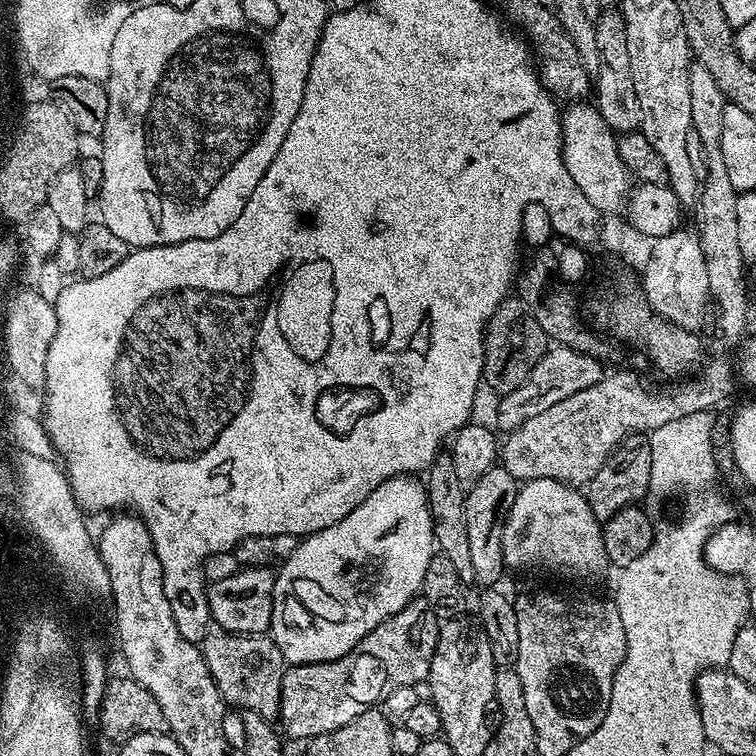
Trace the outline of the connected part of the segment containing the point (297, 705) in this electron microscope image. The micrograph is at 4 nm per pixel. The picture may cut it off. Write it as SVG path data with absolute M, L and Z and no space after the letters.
M414 598L398 614L374 626L342 658L285 667L278 717L283 735L307 742L316 735L330 734L346 722L354 722L358 714L377 707L399 687L423 685L434 658L440 625L432 607L422 598Z

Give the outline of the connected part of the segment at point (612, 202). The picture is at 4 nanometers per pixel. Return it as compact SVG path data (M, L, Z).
M588 102L569 103L560 118L560 133L566 170L570 170L570 178L578 182L582 194L590 198L590 206L594 206L601 214L623 213L634 180L618 154L617 133L606 126L600 111Z

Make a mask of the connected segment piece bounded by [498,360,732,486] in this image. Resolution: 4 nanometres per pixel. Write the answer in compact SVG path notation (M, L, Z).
M712 360L708 365L703 365L704 373L697 380L688 380L692 378L684 378L679 382L672 382L669 388L660 388L655 392L652 388L647 388L638 377L632 372L616 372L605 375L602 382L598 382L598 386L590 386L586 390L578 390L578 394L570 394L570 398L562 398L562 402L557 402L555 406L549 406L546 410L542 410L542 414L536 415L535 418L530 418L526 422L522 422L522 426L518 426L514 431L507 433L506 439L503 441L502 447L499 449L498 456L502 461L502 466L517 482L525 480L537 480L538 478L550 478L557 480L563 484L571 484L573 486L586 486L594 478L594 474L598 474L598 470L602 470L602 466L606 462L606 458L610 458L612 451L620 445L627 436L633 434L651 434L655 428L666 426L666 422L674 422L678 418L686 418L695 412L708 412L711 409L711 404L716 404L719 400L724 400L732 392L732 364L728 360Z

